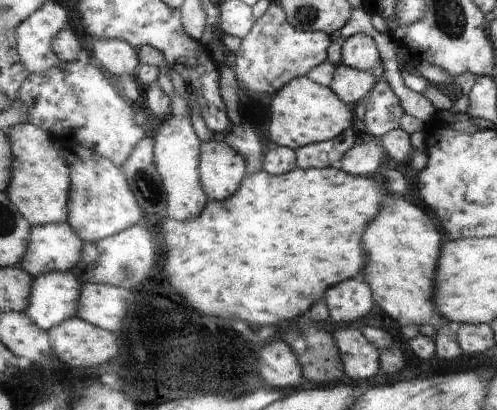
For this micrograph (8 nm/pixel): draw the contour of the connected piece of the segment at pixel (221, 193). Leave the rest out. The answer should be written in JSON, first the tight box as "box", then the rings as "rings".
{"box":[200,139,247,201],"rings":[[[213,139],[203,145],[200,169],[210,200],[222,201],[235,196],[247,169],[245,156],[226,140]]]}

